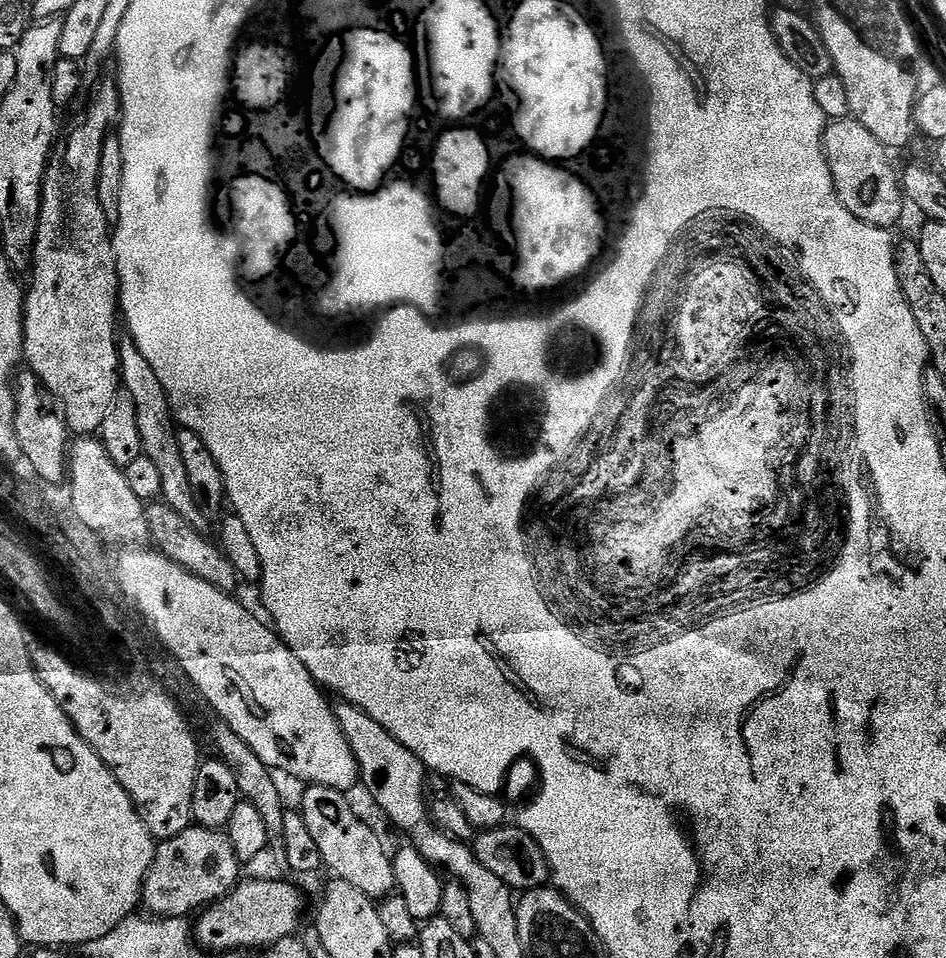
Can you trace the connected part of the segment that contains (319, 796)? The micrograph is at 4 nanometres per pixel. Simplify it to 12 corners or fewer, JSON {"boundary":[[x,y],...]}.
{"boundary":[[345,793],[298,805],[323,867],[373,902],[397,891],[390,852]]}

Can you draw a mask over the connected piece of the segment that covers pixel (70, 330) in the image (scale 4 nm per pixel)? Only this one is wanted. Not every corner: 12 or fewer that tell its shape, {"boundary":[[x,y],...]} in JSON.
{"boundary":[[120,89],[53,151],[23,359],[80,438],[122,388],[98,200]]}

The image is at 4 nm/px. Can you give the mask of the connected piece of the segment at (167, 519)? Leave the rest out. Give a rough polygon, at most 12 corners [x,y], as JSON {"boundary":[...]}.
{"boundary":[[168,504],[146,507],[151,543],[229,594],[238,577],[215,539]]}

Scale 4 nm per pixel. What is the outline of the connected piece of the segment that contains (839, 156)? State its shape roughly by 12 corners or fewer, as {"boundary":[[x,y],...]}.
{"boundary":[[866,126],[824,129],[841,202],[892,230],[906,209],[902,176]]}

